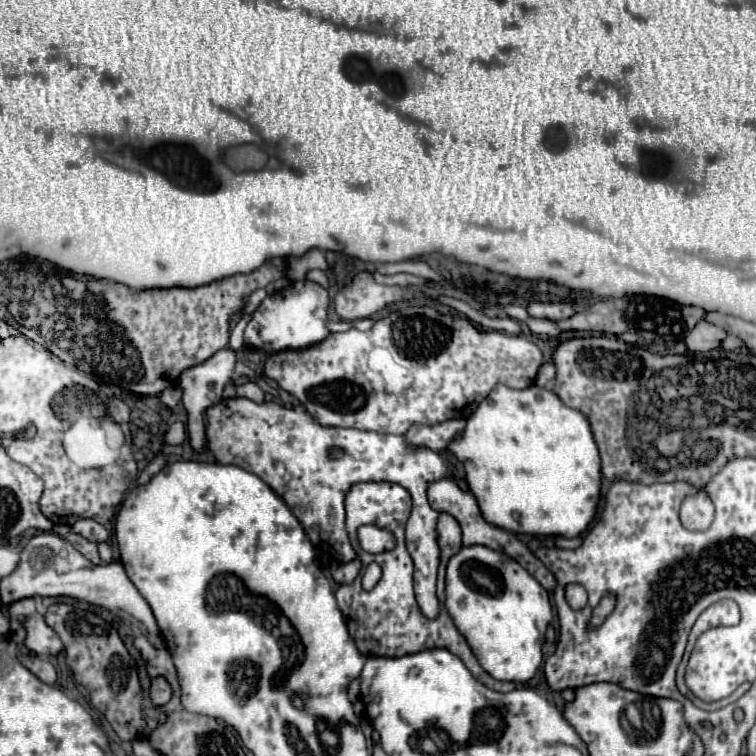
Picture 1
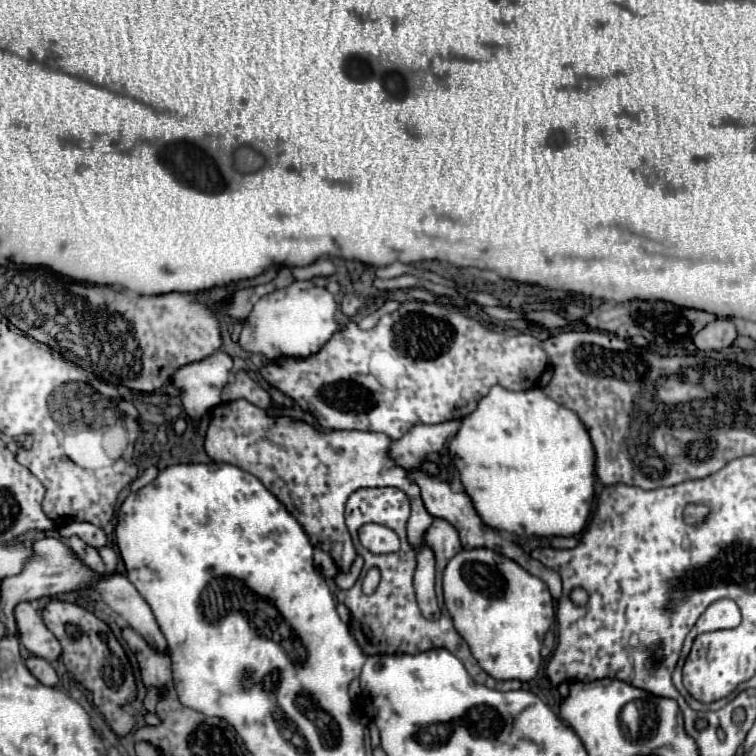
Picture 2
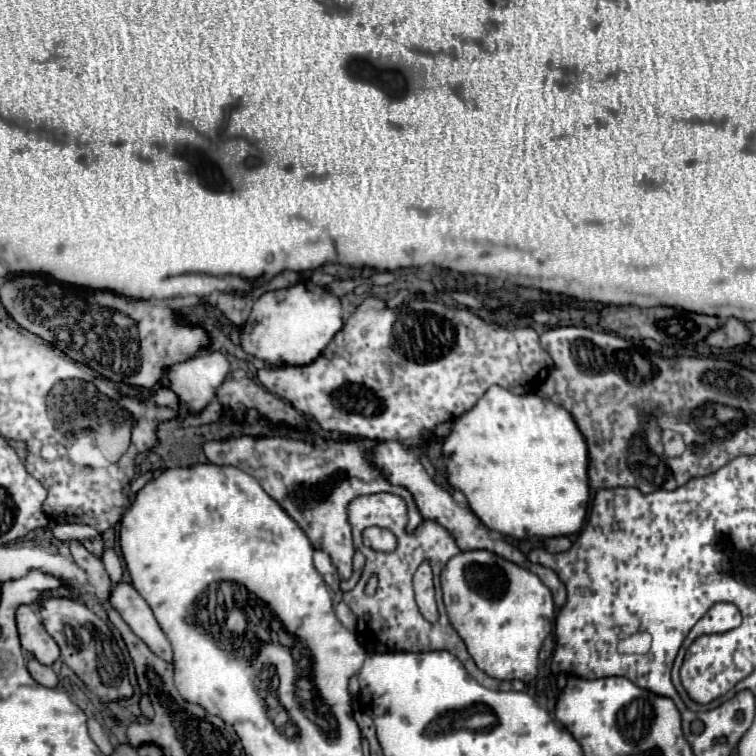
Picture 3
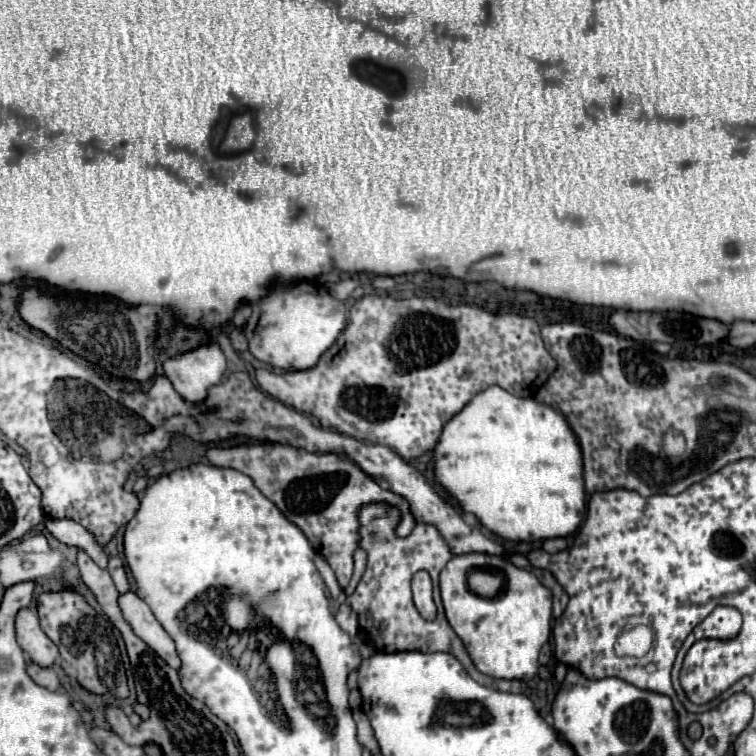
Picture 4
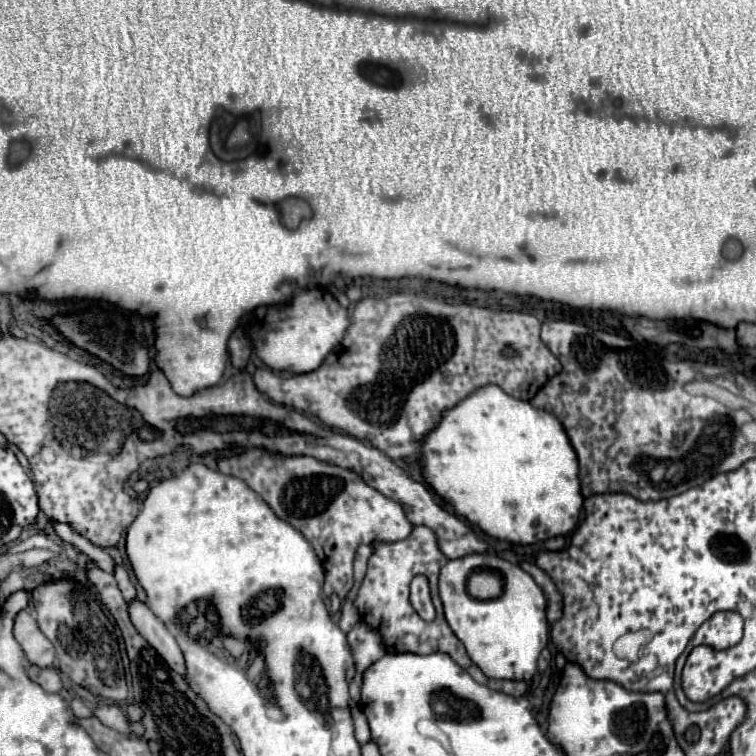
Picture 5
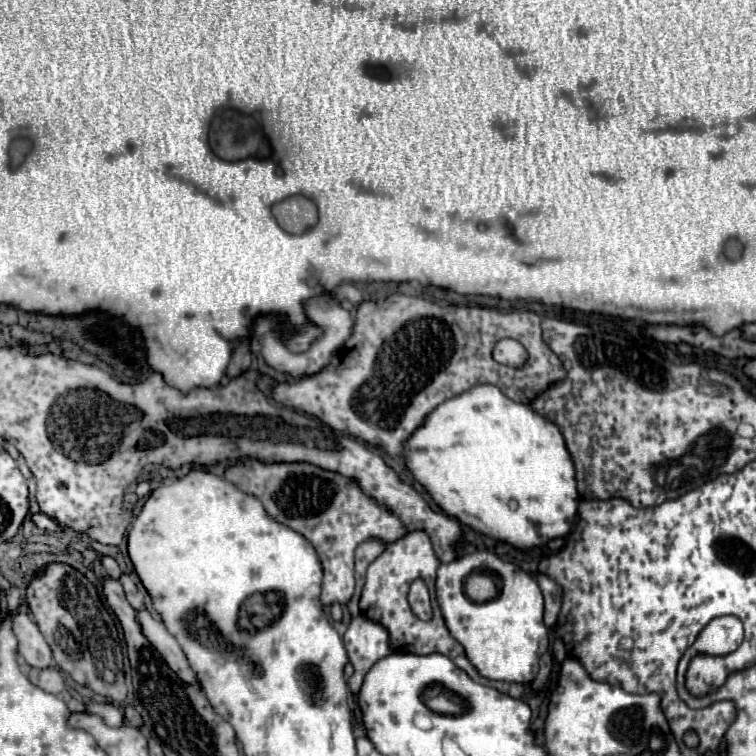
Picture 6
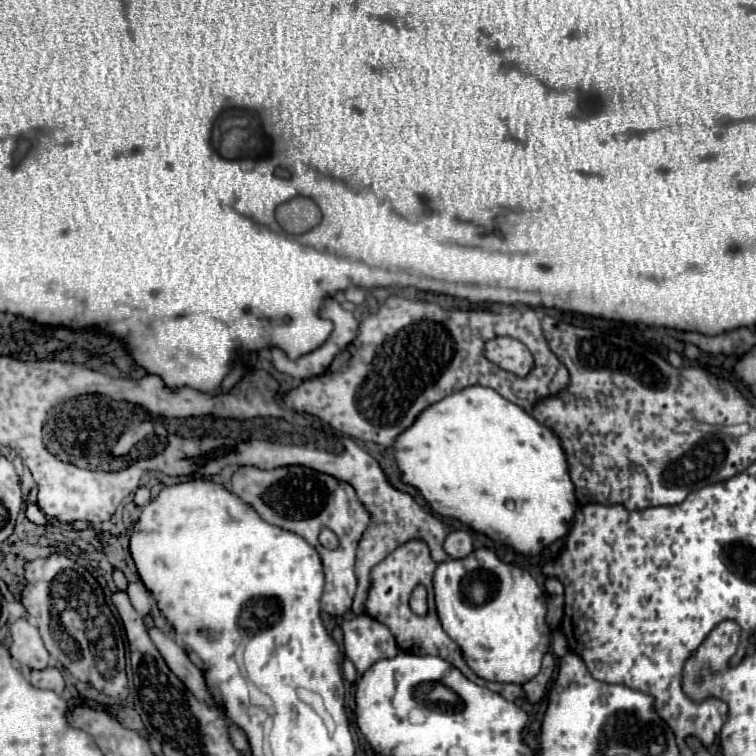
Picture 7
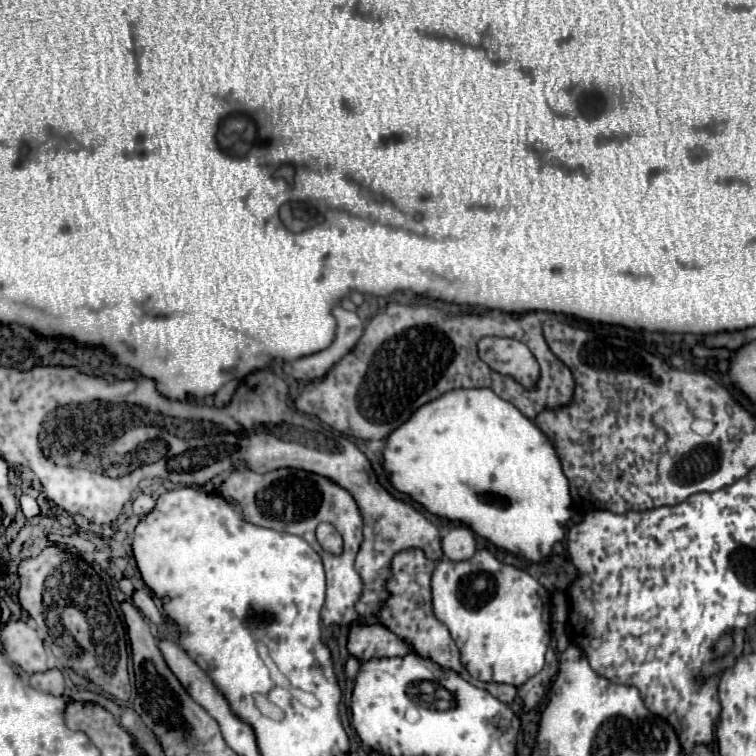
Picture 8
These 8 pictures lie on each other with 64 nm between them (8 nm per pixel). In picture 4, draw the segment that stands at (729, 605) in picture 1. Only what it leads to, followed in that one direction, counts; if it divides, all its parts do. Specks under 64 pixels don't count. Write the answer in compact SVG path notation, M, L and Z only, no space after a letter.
M716 606L692 632L692 638L734 638L742 626L742 614L732 606Z

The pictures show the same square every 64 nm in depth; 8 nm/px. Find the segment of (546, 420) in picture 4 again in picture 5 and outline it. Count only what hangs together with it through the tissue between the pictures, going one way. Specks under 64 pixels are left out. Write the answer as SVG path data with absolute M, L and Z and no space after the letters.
M490 384L478 388L458 406L448 410L440 426L424 438L422 464L426 482L454 506L456 514L478 524L494 538L516 544L534 544L552 536L570 534L580 520L584 498L580 492L578 460L564 426L552 412L516 400L500 386Z

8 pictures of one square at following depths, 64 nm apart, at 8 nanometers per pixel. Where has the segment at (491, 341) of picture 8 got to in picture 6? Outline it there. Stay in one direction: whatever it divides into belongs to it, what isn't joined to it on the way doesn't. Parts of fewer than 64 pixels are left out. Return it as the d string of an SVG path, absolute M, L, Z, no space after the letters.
M504 338L496 344L494 348L494 358L500 362L500 364L508 364L508 366L522 366L528 358L524 346L516 340L510 340L510 338Z

